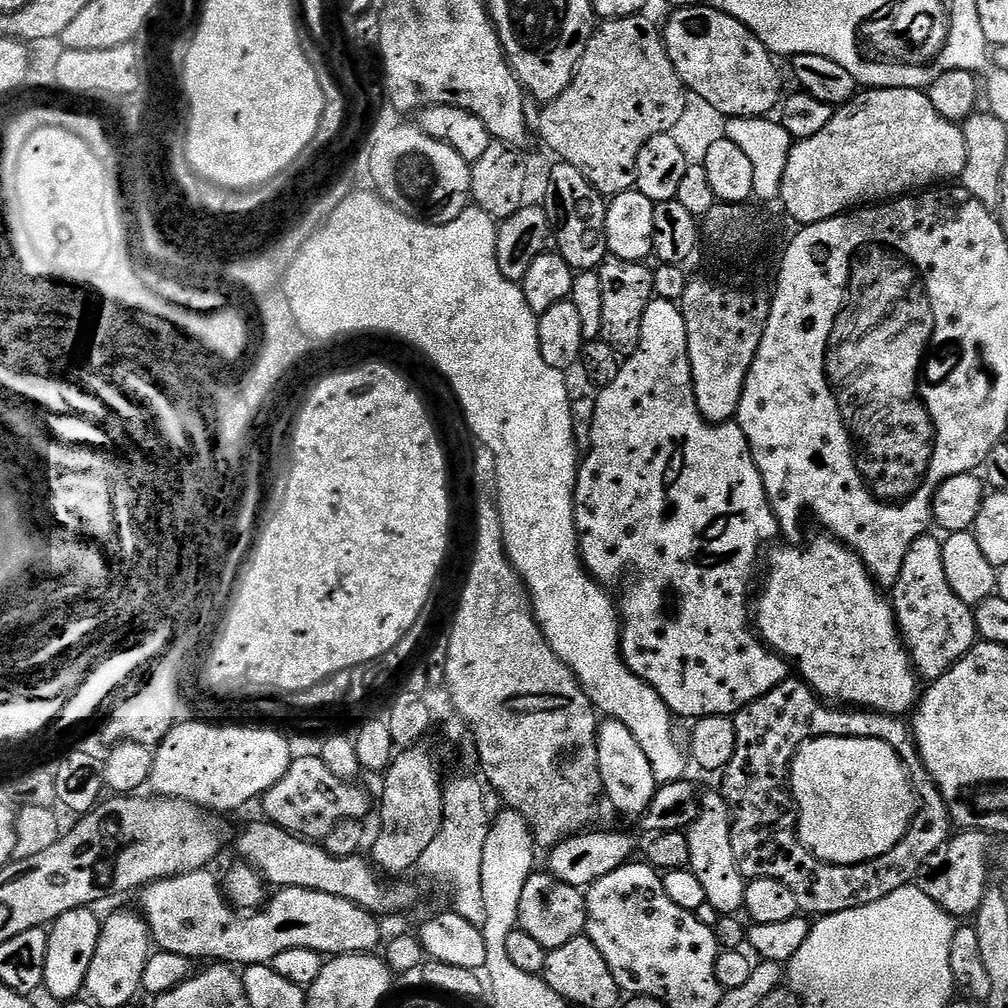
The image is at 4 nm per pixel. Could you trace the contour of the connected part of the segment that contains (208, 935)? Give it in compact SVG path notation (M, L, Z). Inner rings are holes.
M201 870L199 872L187 872L181 876L167 876L165 880L156 880L153 884L144 885L140 896L140 908L145 920L148 921L148 926L152 934L155 947L161 952L169 952L170 954L182 954L188 956L193 962L200 960L208 960L204 962L223 962L233 966L247 966L250 964L266 964L271 965L274 958L278 958L278 954L282 954L282 950L298 950L305 948L306 950L314 950L323 954L325 957L345 956L351 952L370 952L375 953L376 948L380 944L380 924L373 913L368 912L365 908L360 908L354 902L350 902L346 898L334 898L334 894L322 894L314 890L306 890L305 888L282 888L275 893L277 896L267 901L259 910L253 911L251 914L241 914L234 907L231 900L228 899L225 889L222 887L221 881L216 880L216 876L212 870Z

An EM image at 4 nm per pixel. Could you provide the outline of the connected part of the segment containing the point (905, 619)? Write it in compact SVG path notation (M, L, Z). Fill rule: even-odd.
M922 535L910 546L910 554L906 554L902 562L902 574L898 574L898 582L890 589L904 647L912 657L917 677L928 682L949 672L978 640L973 609L950 590L946 570L942 567L942 540L939 535L932 535Z

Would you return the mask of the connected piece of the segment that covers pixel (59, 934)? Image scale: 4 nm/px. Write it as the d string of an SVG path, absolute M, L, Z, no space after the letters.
M91 907L66 910L53 920L47 929L46 970L44 971L45 993L49 992L56 1000L67 1002L77 999L84 992L86 974L90 974L90 962L94 962L94 950L98 950L101 917L95 916Z

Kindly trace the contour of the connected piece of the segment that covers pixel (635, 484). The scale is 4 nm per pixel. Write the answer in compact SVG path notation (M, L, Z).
M652 299L646 306L646 314L642 314L642 338L638 350L632 356L627 357L621 363L618 370L618 378L614 378L614 382L603 385L599 389L600 394L595 397L596 409L594 410L593 430L592 430L592 444L586 451L582 463L579 465L576 474L576 499L574 501L576 506L576 536L580 539L580 558L584 562L584 567L592 573L593 580L600 581L601 585L609 586L608 584L616 584L624 575L627 574L628 568L632 571L632 585L624 592L624 597L618 600L618 612L622 617L622 631L620 634L620 650L624 657L625 664L628 669L632 671L638 678L642 678L646 683L656 691L662 698L662 702L666 702L666 706L672 711L673 717L680 718L680 716L692 716L691 718L699 718L702 716L732 716L745 708L750 702L754 702L758 698L762 698L770 690L774 690L781 682L789 679L790 664L784 657L776 655L759 635L754 631L754 620L750 615L750 596L748 600L748 579L756 572L756 555L760 552L760 547L763 544L771 542L775 536L781 535L780 523L776 520L775 514L772 512L772 504L768 501L768 495L764 489L764 483L760 477L758 466L752 457L752 451L748 445L746 434L742 434L740 425L735 422L727 424L710 424L702 418L702 414L698 410L698 402L694 394L694 382L692 381L692 367L690 366L690 354L688 353L688 335L686 334L686 322L680 313L680 305L674 300L657 300Z

